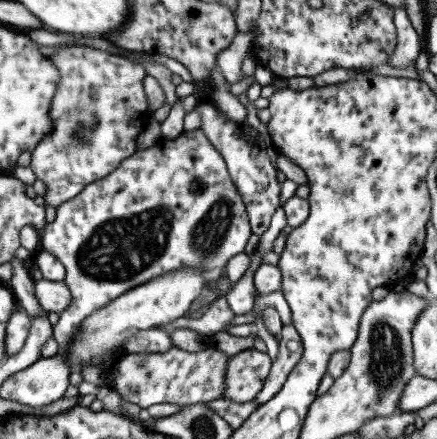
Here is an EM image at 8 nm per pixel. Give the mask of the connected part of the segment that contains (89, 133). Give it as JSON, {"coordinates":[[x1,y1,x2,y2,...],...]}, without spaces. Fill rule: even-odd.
{"coordinates":[[71,46,58,50,50,56,56,66,57,88,50,103,50,120,52,132,42,135,30,152,30,170,36,179,44,183,44,205,57,207,60,203,76,196,87,184,104,178,112,172,122,160,134,154,136,136,146,128,153,113,148,109,143,92,142,79,146,76,140,64,119,56,94,50]]}

